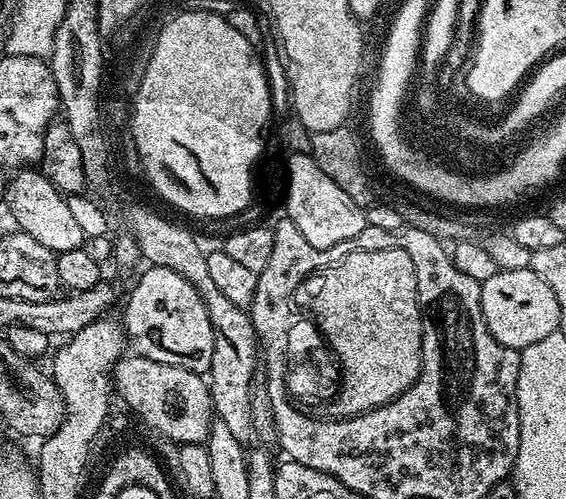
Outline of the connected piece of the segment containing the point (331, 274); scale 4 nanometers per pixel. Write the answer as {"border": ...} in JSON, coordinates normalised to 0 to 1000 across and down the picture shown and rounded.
{"border":[[[654,501],[620,513],[599,535],[581,535],[546,551],[544,617],[578,691],[592,707],[604,760],[585,804],[585,832],[594,838],[633,834],[703,798],[733,766],[746,725],[747,637],[735,587],[731,525],[717,501]]]}

